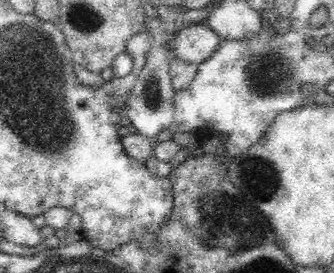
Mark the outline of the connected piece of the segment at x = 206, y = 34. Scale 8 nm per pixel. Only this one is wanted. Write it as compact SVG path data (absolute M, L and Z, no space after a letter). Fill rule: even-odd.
M196 22L175 30L170 44L177 60L199 65L214 54L221 39L210 27Z

